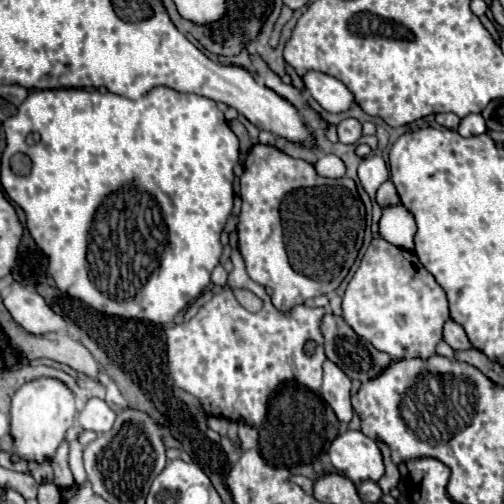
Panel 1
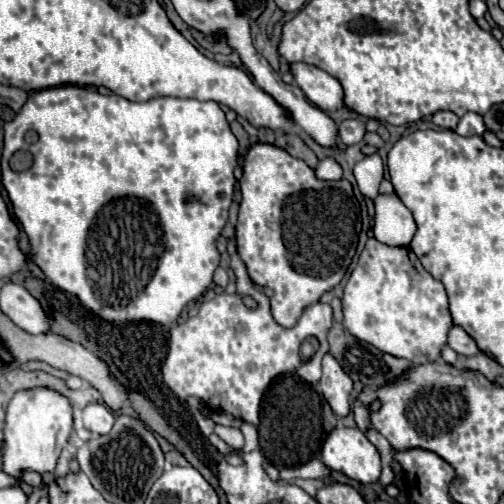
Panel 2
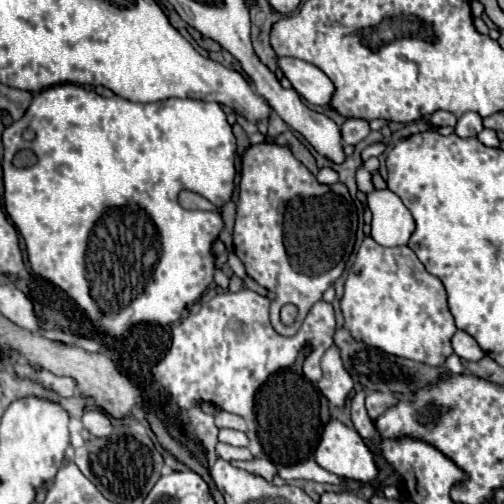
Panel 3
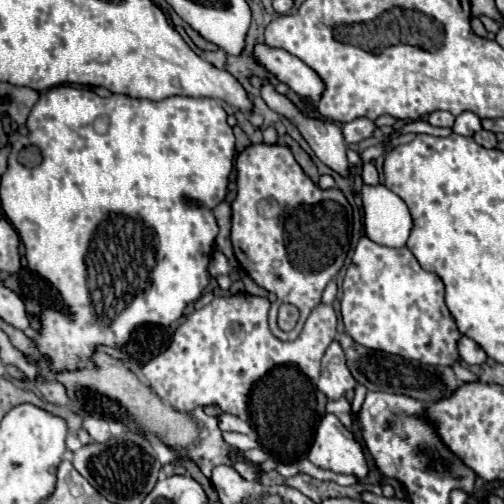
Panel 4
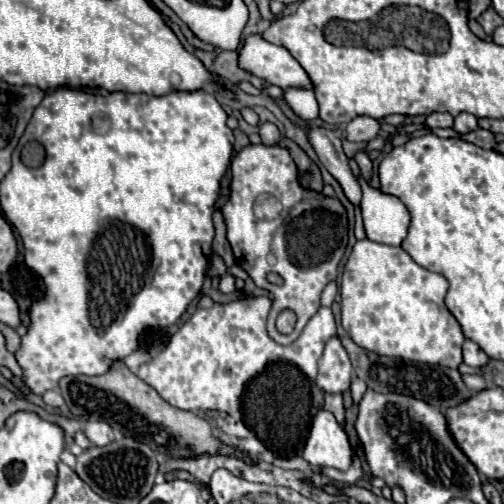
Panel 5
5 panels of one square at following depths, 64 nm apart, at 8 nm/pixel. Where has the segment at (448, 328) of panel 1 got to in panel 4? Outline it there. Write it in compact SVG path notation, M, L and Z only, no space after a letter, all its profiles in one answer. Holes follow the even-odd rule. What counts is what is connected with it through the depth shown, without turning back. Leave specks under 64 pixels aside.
M462 336L460 342L458 342L458 350L460 350L460 358L466 362L466 364L482 364L488 356L486 352L470 338Z

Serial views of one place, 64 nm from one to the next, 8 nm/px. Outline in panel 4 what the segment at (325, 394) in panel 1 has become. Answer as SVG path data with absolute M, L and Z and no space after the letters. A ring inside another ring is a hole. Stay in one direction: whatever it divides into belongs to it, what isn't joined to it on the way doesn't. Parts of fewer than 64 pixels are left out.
M334 340L322 356L322 370L320 370L318 390L322 390L330 400L336 400L336 398L344 396L346 390L352 390L354 386L356 386L356 380L348 372L344 350Z

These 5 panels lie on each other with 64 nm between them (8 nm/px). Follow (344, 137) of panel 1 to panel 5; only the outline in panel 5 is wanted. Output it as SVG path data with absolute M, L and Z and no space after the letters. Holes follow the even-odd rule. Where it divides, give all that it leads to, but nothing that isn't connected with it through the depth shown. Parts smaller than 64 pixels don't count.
M356 116L346 126L346 138L352 142L370 142L380 132L380 122L370 116Z

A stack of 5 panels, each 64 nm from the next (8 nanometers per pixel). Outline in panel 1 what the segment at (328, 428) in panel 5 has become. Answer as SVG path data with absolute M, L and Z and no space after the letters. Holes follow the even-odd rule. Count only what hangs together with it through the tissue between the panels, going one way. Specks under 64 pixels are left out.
M342 430L328 448L332 466L350 478L354 484L364 480L378 482L384 474L382 454L376 442L360 430Z

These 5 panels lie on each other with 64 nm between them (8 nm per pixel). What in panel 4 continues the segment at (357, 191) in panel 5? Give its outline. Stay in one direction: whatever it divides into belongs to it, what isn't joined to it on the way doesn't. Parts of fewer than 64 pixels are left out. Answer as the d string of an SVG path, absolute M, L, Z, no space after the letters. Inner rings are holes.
M264 86L260 96L274 112L284 114L302 132L302 136L306 138L320 162L338 172L342 178L350 174L346 160L346 142L342 138L342 130L338 124L316 120L308 114L302 114L286 96L278 94L272 86Z

